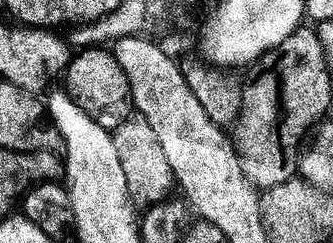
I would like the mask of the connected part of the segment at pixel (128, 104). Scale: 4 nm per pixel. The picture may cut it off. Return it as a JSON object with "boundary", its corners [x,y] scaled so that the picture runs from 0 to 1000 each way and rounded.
{"boundary":[[[285,193],[243,206],[219,239],[201,288],[192,333],[195,379],[300,523],[345,539],[360,519],[405,477],[402,412],[396,407],[396,358],[384,358],[384,309],[372,309],[372,276],[342,235],[339,214],[318,193]]]}

